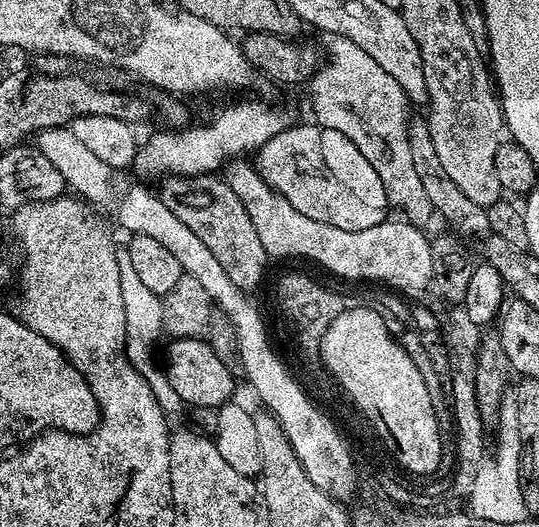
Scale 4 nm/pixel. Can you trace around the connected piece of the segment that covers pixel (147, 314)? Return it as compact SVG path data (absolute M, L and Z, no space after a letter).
M116 248L115 254L119 260L119 270L121 271L121 299L125 299L125 327L127 328L125 352L127 358L131 361L132 367L149 383L149 387L164 413L173 415L178 409L181 409L177 391L173 391L166 372L162 368L155 369L154 363L151 362L151 344L163 333L163 302L160 294L149 291L149 287L145 287L145 283L141 283L141 278L138 277L137 270L133 268L126 248Z

